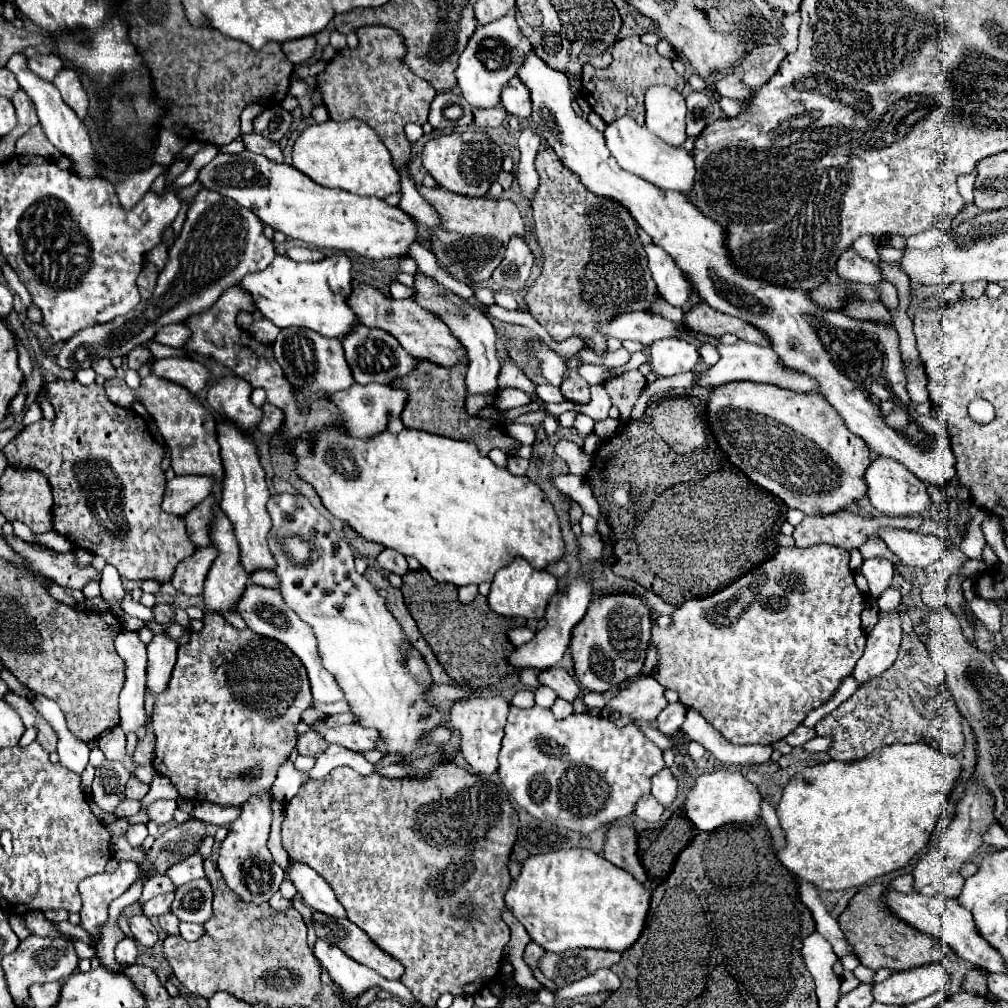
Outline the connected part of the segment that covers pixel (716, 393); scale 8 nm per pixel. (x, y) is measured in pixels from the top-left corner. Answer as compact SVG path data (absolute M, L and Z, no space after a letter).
M728 382L722 386L716 386L710 390L710 398L706 402L706 422L708 428L712 432L712 436L716 438L720 450L728 456L728 460L740 470L744 472L754 484L760 484L760 488L764 488L766 492L772 492L772 496L780 498L788 508L798 508L804 514L832 514L838 510L844 510L848 504L852 504L854 500L860 500L862 496L866 496L866 482L864 482L864 472L870 466L870 450L866 448L864 440L860 440L860 436L848 432L848 426L844 424L844 420L840 420L840 414L822 400L822 396L816 394L800 394L800 392L792 392L792 390L784 390L772 384L758 384L758 382Z

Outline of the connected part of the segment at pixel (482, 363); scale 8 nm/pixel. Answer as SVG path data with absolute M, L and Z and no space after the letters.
M416 272L414 284L416 284L416 302L424 310L444 320L444 324L452 330L452 334L460 340L460 344L468 352L468 374L466 374L468 394L496 394L496 388L498 388L496 378L500 372L500 362L496 358L496 334L494 334L492 322L478 308L470 306L464 298L446 290L442 284L438 284L436 278Z

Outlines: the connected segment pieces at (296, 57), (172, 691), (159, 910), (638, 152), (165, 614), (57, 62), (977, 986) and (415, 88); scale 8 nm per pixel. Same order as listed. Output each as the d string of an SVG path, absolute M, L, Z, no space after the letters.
M312 36L300 38L300 40L290 40L290 42L282 44L282 52L286 54L286 58L292 64L300 64L300 62L308 60L312 56L314 48L316 48L316 40Z
M206 612L204 618L204 628L200 632L192 632L190 640L186 644L182 644L178 648L178 662L172 670L168 688L164 690L164 694L158 696L156 706L154 706L154 730L156 730L156 758L152 762L154 770L162 776L168 776L170 782L176 786L178 794L190 802L216 802L220 806L242 806L252 794L268 790L274 780L276 780L276 772L280 768L280 764L290 756L290 752L296 746L296 726L300 722L300 714L312 706L312 692L310 692L310 682L308 682L308 674L304 664L300 662L300 658L286 648L284 644L280 644L278 640L272 638L264 638L258 636L252 630L236 630L234 626L230 626L220 614L216 612Z
M160 894L160 896L152 898L152 900L148 900L148 902L142 906L144 916L146 916L146 918L152 918L152 916L156 918L156 916L166 914L166 912L170 910L172 900L174 900L174 894Z
M620 116L612 124L606 124L604 140L606 140L608 150L612 152L612 156L624 170L656 184L662 190L688 192L692 188L696 168L694 168L694 160L690 152L686 152L684 148L664 144L656 134L648 132L646 126L636 124L636 120L632 120L630 116Z
M156 604L154 606L154 622L158 624L168 624L172 620L172 608L168 604Z
M38 54L28 58L28 68L42 80L52 82L52 78L56 76L56 72L62 68L62 60L52 56L52 54Z
M970 970L970 974L964 978L966 980L966 992L970 994L982 994L986 996L988 990L986 990L986 972L984 970Z
M364 26L358 30L358 38L360 42L356 48L340 50L328 62L326 70L316 76L316 90L322 94L332 120L344 122L358 118L372 126L392 154L392 164L402 170L408 164L412 146L404 134L404 126L408 122L428 122L428 110L436 90L402 62L406 56L406 44L396 30L384 26Z

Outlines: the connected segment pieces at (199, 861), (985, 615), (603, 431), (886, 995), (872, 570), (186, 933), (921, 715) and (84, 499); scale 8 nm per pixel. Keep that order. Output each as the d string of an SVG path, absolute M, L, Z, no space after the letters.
M192 854L188 858L184 858L182 862L174 864L170 870L168 870L168 876L172 878L172 882L176 886L182 886L190 880L198 880L198 878L204 878L204 858L200 854Z
M970 600L970 610L976 614L976 618L994 634L1000 630L1002 626L1002 614L1000 608L994 602L986 602L986 600Z
M606 418L604 422L600 422L600 424L596 424L596 426L594 426L594 432L596 432L602 440L608 440L608 438L616 436L616 434L620 432L620 428L622 428L622 422L620 422L620 420Z
M928 964L904 972L894 972L888 980L874 986L874 998L880 1004L912 1004L944 988L950 972L942 964Z
M872 558L862 564L860 572L866 576L866 580L870 584L870 596L878 598L880 592L884 592L884 588L888 588L892 582L894 564L884 558Z
M180 922L180 936L184 936L184 940L198 940L204 934L204 928L200 924L188 924L188 922Z
M904 634L900 654L896 662L884 672L884 676L870 680L868 684L864 684L864 688L858 688L846 702L832 710L822 722L816 724L816 734L830 736L834 740L828 750L832 760L860 760L866 758L870 752L896 742L924 742L942 750L946 756L956 756L964 746L960 712L950 696L932 690L932 664L918 634Z
M54 380L50 384L46 384L46 394L48 394L48 400L50 404L54 406L54 420L46 420L42 418L40 422L36 424L30 424L26 426L12 442L8 442L4 448L2 448L2 454L6 456L8 460L8 466L16 466L20 470L26 470L26 468L32 468L32 470L38 470L42 472L46 478L48 478L48 484L52 488L52 498L54 498L54 504L52 504L52 526L58 534L66 536L74 546L78 548L84 548L96 556L102 556L106 560L106 564L112 564L118 574L122 578L128 578L128 580L158 580L160 584L164 582L170 582L172 576L174 576L174 570L178 566L178 562L182 562L184 558L192 556L196 546L188 540L188 534L186 534L186 526L184 526L184 518L180 516L172 516L172 514L166 514L162 512L162 496L164 496L164 486L166 486L166 478L164 478L164 472L160 468L162 464L162 454L164 454L164 446L158 444L148 428L146 428L146 422L142 416L138 416L134 410L128 410L128 408L120 408L116 404L112 404L106 394L104 394L104 386L102 384L90 384L90 386L82 386L78 380Z

